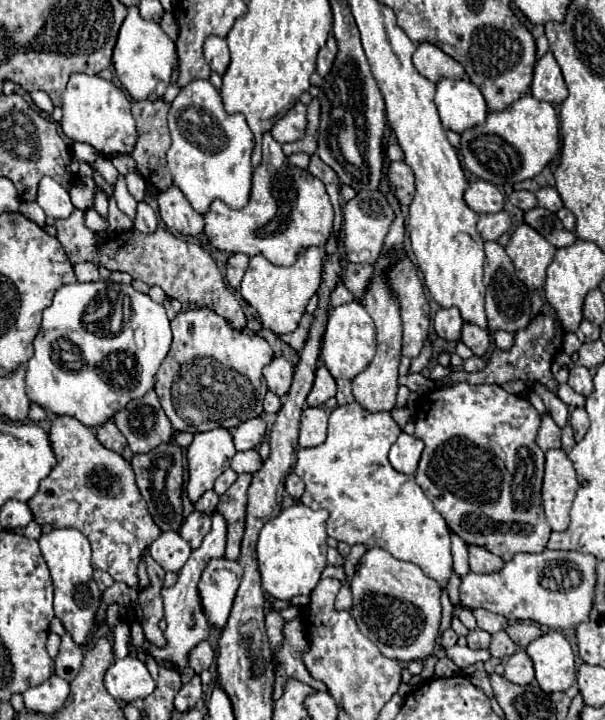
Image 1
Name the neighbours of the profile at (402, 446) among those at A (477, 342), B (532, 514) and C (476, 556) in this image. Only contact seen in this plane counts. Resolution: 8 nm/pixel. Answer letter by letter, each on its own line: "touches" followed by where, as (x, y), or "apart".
A: apart
B: touches (422, 450)
C: apart

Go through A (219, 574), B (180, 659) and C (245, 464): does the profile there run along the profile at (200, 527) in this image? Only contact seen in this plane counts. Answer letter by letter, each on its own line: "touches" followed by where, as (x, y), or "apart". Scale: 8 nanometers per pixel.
A: apart
B: touches (205, 535)
C: apart

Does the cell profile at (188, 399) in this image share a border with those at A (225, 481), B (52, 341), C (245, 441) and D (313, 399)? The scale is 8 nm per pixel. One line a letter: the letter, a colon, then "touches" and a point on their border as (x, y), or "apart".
A: apart
B: touches (165, 355)
C: touches (245, 420)
D: apart

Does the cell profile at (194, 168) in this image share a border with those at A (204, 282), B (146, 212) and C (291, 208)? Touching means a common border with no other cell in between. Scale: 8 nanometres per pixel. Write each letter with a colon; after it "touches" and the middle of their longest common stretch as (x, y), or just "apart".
A: apart
B: apart
C: touches (227, 204)

